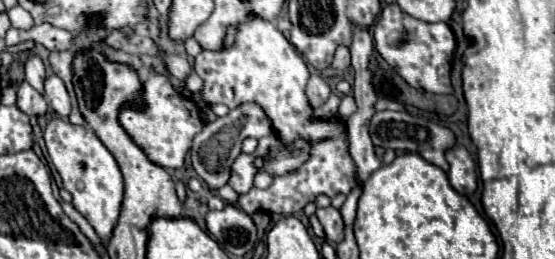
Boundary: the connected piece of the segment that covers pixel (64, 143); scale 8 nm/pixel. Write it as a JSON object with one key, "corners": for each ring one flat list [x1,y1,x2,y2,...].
{"corners":[[52,118,44,130,48,156,54,162,64,188,72,194,74,208,94,226,98,236,108,242,122,204,122,172,116,158,88,126,74,126,66,120]]}

